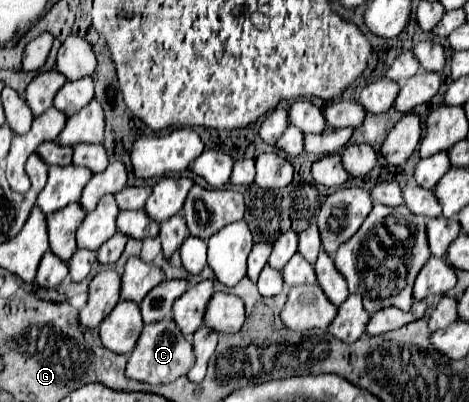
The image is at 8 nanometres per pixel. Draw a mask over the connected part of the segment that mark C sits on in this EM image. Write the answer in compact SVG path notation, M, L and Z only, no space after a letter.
M164 319L152 325L144 325L138 343L130 355L130 361L126 365L126 377L150 385L162 385L172 383L178 377L186 375L188 369L194 363L194 351L192 345L186 341L186 337L180 333L180 329L174 325L174 321Z

